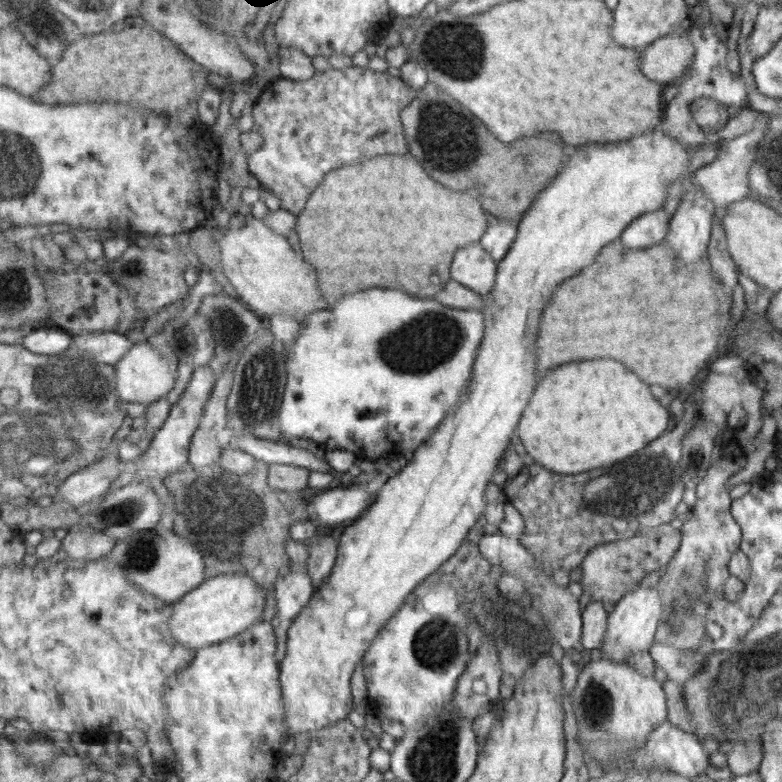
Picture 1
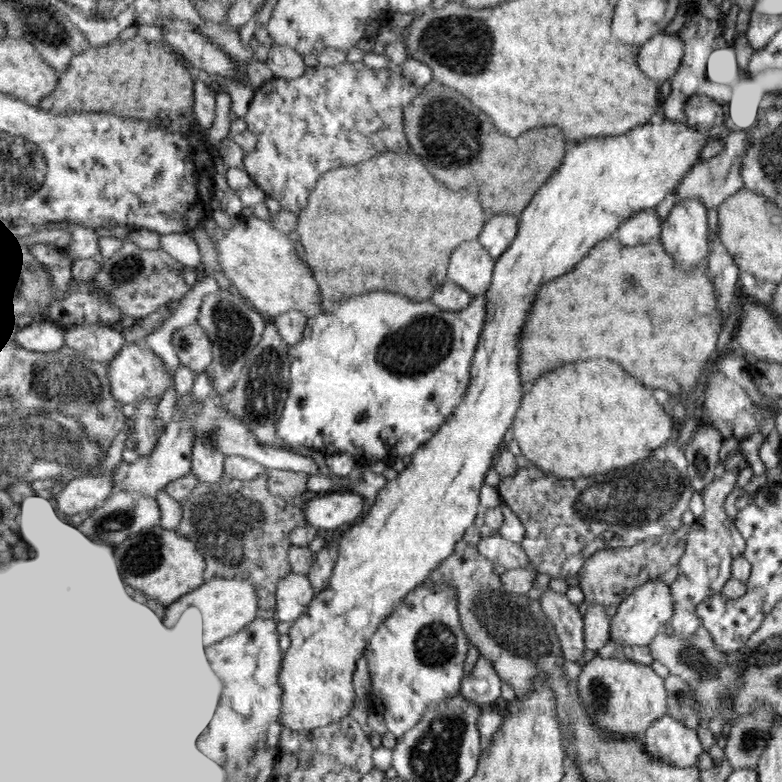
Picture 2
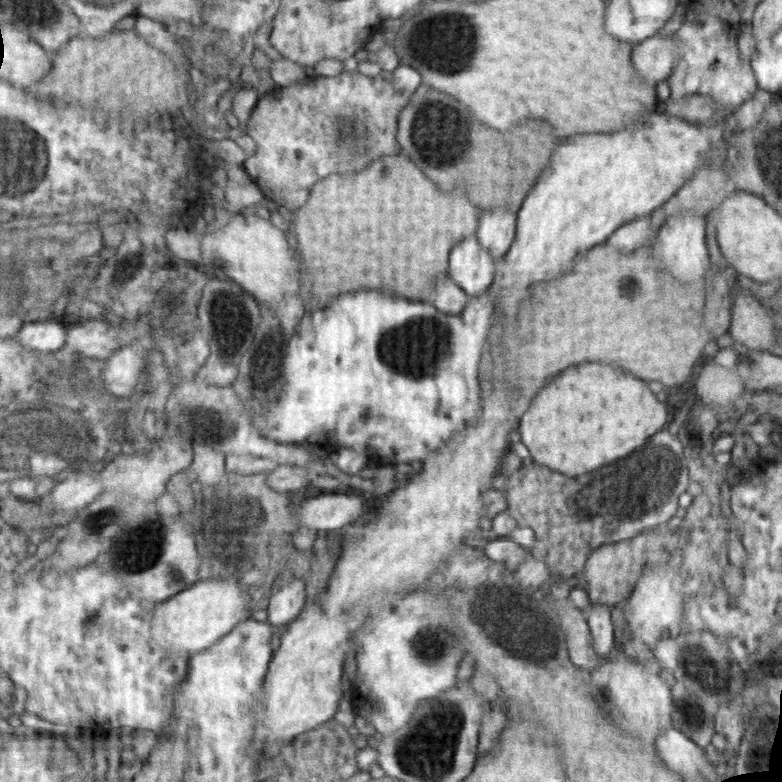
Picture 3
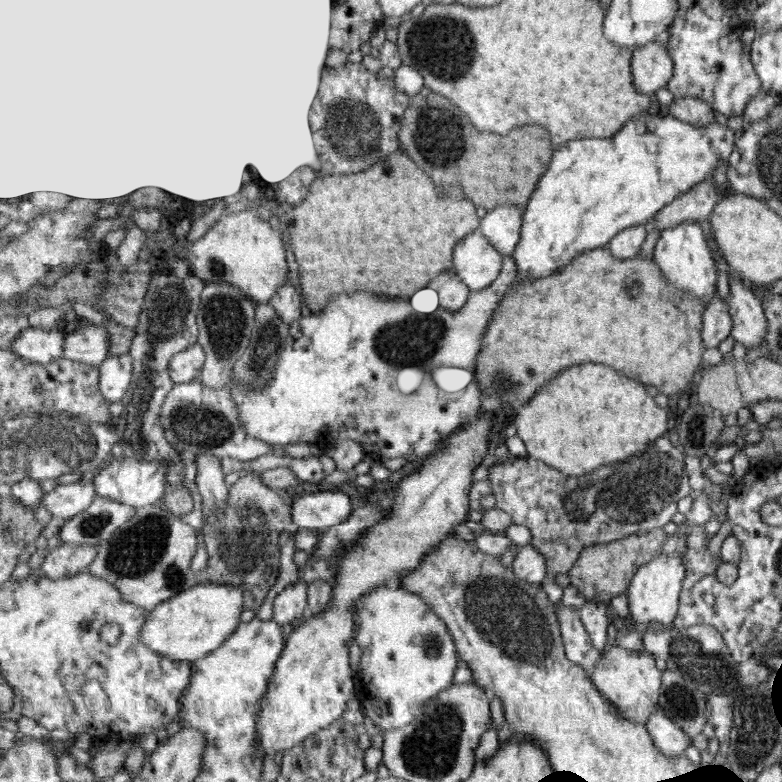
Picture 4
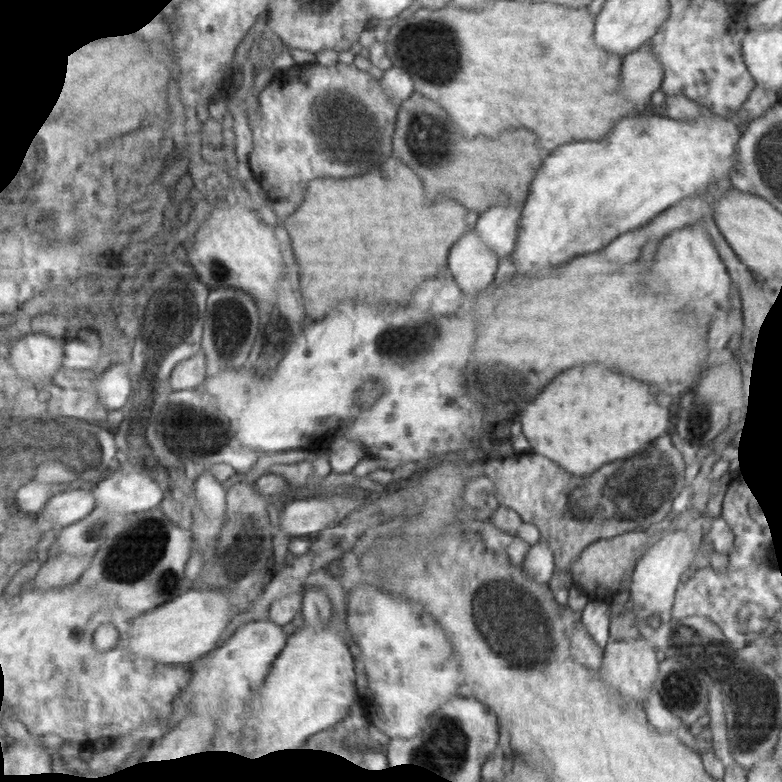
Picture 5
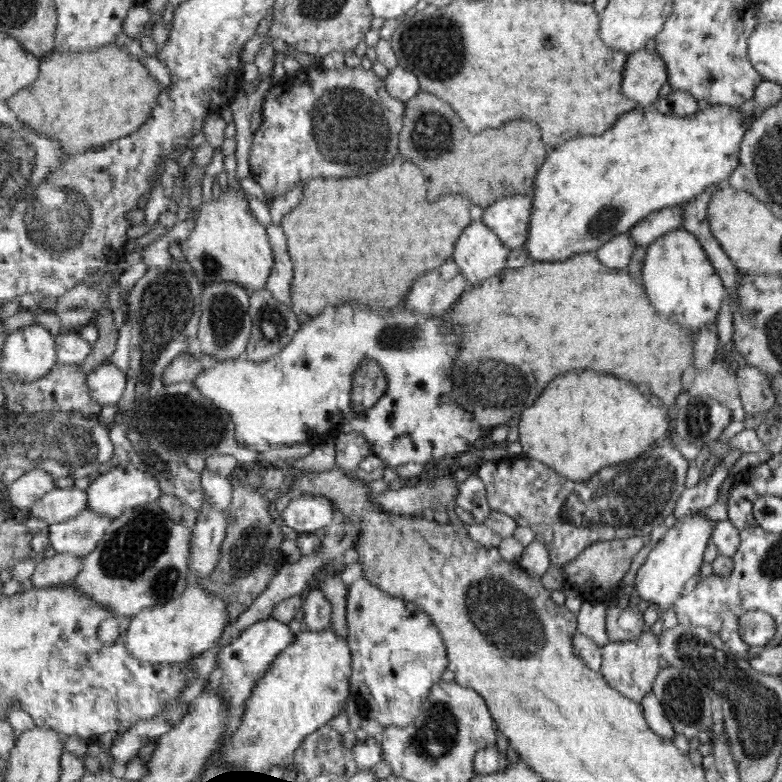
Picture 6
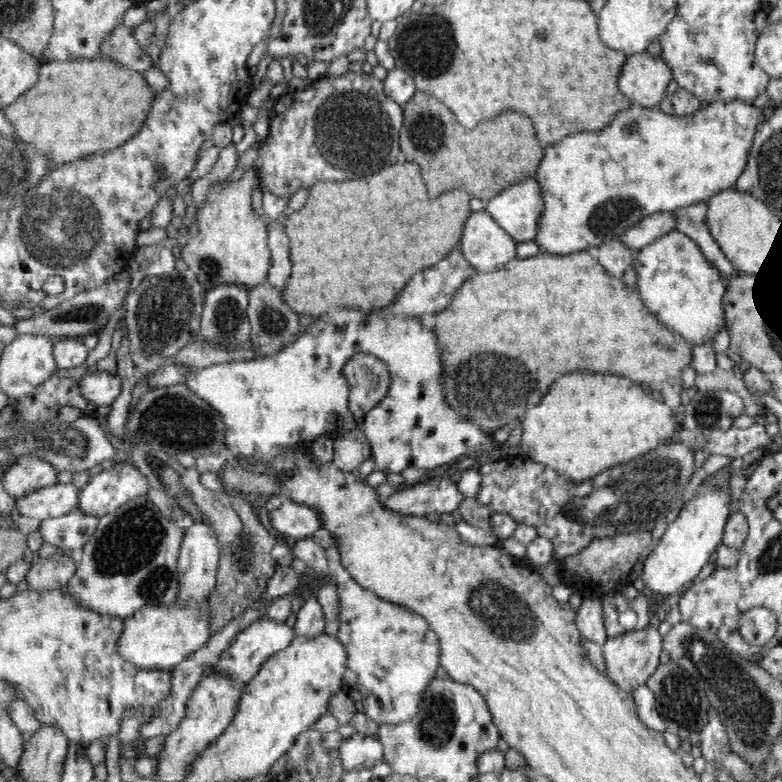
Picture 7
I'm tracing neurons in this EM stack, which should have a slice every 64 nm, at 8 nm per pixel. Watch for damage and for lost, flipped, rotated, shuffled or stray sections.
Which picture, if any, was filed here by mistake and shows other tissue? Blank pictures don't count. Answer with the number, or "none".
none

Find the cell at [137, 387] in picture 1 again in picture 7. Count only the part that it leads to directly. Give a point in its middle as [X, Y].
[103, 389]

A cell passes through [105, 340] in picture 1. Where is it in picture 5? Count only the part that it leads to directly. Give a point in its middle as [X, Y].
[79, 355]

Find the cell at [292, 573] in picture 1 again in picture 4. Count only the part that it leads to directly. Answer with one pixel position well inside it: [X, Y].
[293, 603]

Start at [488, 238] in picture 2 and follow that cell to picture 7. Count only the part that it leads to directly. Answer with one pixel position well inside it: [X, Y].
[519, 211]

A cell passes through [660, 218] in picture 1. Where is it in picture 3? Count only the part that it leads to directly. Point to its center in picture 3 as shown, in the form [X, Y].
[632, 237]

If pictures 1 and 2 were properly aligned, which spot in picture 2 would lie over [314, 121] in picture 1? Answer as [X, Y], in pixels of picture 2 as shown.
[308, 120]

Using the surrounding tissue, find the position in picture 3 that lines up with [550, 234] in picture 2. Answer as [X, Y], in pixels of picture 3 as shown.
[547, 236]

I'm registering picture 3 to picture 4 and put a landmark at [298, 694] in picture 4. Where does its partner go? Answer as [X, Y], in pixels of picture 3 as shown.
[287, 694]

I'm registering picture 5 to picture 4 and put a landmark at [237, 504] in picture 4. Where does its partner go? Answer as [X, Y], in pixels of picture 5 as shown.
[231, 510]

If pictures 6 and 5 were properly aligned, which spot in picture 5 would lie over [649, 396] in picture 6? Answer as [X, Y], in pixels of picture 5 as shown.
[653, 394]

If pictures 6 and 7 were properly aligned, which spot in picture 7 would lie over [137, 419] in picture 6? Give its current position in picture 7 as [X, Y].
[135, 418]

